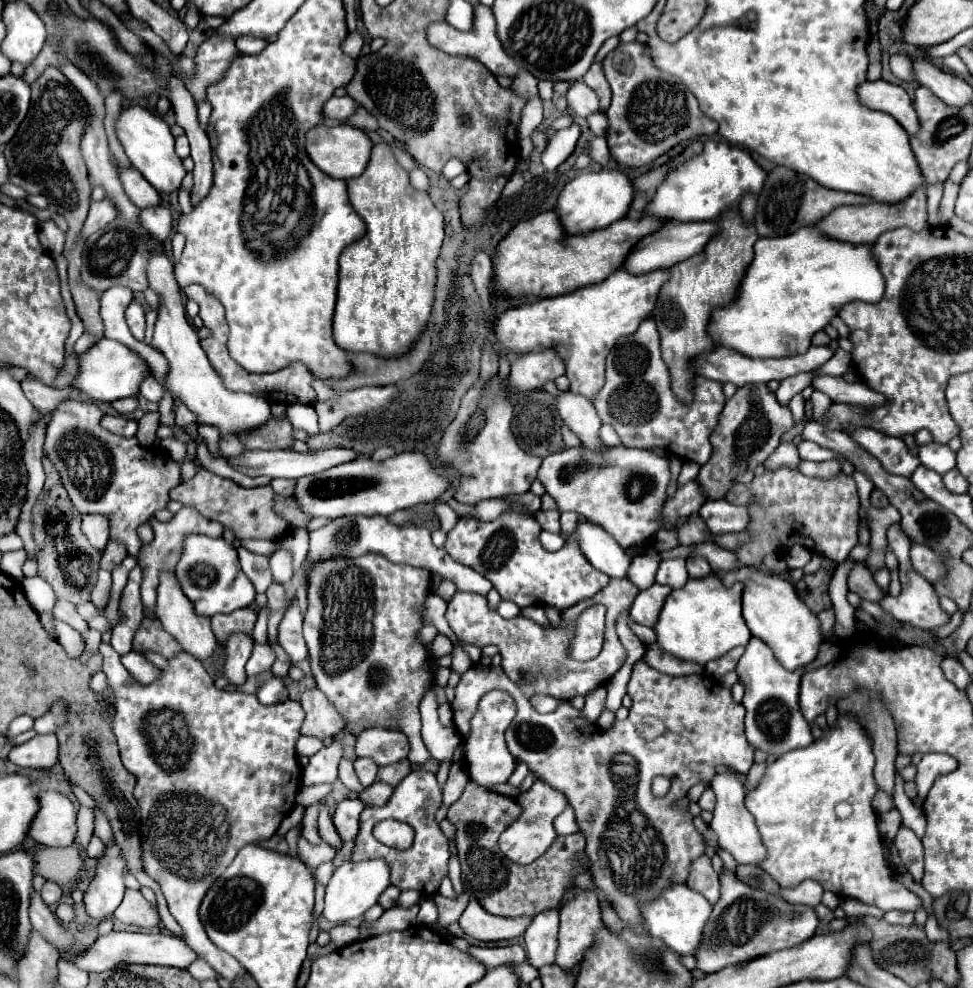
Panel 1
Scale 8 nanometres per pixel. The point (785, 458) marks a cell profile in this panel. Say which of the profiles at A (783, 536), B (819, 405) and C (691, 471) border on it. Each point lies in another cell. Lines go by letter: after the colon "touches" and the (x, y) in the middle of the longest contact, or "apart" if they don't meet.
A: touches (782, 467)
B: apart
C: apart

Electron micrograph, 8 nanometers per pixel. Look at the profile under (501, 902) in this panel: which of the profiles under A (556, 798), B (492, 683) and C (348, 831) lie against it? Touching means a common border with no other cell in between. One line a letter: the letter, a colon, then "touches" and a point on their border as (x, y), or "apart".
A: touches (504, 830)
B: touches (585, 839)
C: apart

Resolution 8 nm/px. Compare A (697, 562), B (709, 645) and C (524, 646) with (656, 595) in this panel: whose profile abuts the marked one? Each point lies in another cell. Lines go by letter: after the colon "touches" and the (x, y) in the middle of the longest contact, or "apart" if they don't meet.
A: apart
B: touches (662, 608)
C: touches (633, 601)

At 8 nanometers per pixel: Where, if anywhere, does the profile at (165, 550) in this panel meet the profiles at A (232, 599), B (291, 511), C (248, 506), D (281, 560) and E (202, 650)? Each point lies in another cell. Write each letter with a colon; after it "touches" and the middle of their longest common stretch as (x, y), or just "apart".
A: touches (186, 538)
B: apart
C: touches (204, 515)
D: apart
E: touches (157, 586)

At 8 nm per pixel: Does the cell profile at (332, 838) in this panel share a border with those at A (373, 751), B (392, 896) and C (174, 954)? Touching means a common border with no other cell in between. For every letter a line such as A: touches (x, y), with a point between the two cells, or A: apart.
A: apart
B: apart
C: apart

